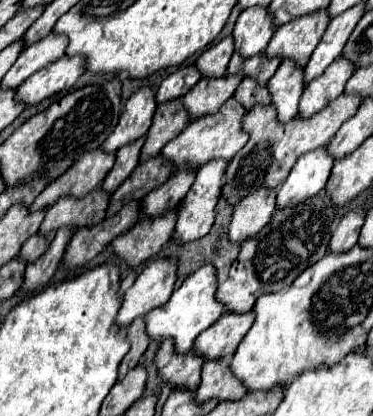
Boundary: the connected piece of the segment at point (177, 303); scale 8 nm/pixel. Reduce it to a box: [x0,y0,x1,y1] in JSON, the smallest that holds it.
[145,264,223,354]

